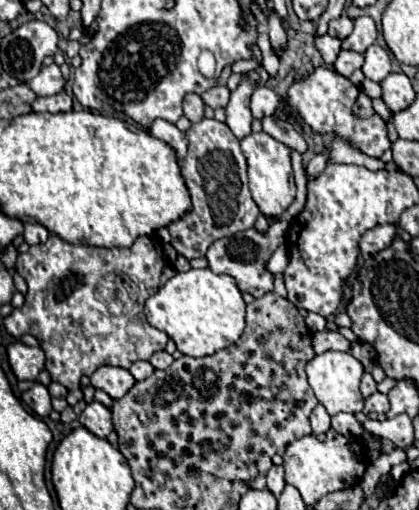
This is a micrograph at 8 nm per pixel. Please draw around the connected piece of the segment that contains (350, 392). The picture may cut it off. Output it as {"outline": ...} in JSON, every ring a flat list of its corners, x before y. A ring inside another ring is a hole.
{"outline":[[328,350,324,354,314,356,308,364,306,364,306,374,308,374,308,384,314,390,318,402,326,408,326,412,330,416,338,414,338,412,362,412,364,406,364,398,360,394,360,378,364,374,362,364,348,352,334,352]]}

